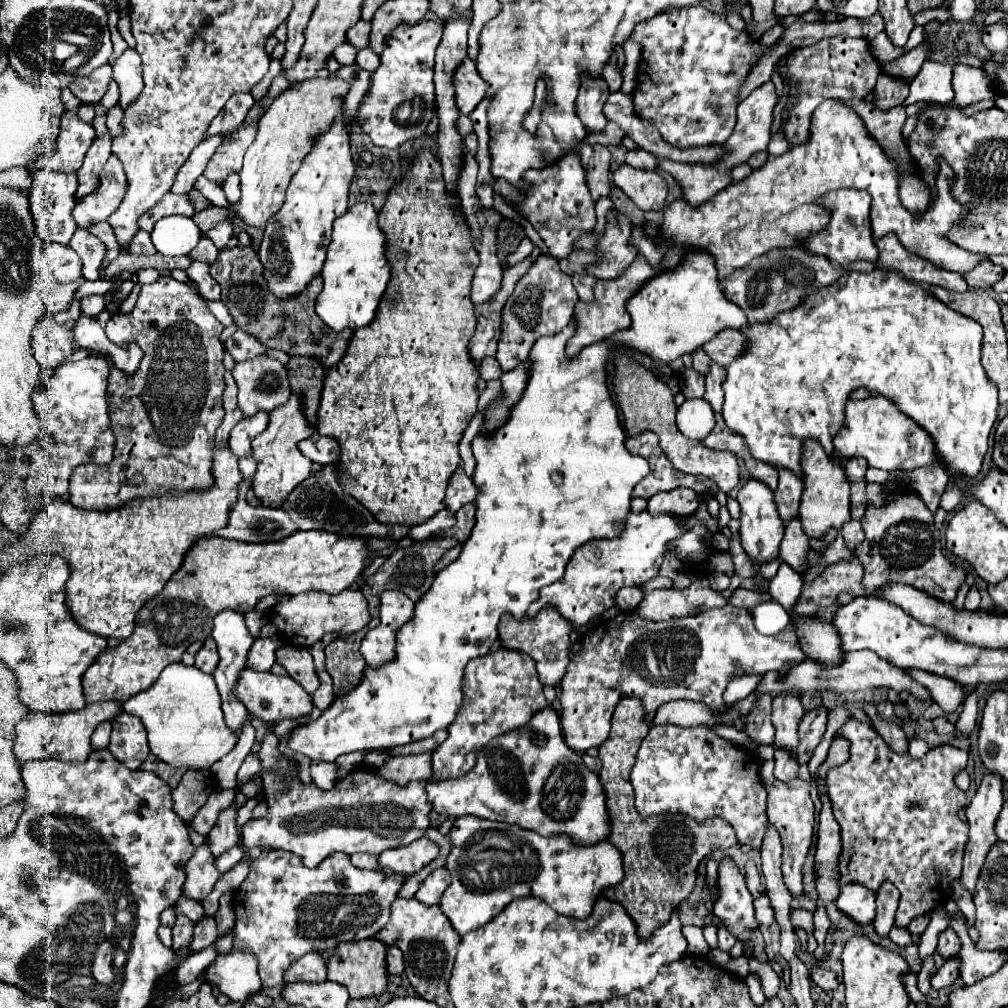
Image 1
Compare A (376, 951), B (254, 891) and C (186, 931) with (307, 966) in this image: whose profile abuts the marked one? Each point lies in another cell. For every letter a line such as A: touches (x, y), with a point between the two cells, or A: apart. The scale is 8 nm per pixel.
A: touches (327, 969)
B: touches (295, 962)
C: apart

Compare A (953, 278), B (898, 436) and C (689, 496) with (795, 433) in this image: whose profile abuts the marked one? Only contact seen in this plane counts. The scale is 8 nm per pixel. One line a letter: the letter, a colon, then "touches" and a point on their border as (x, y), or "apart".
A: touches (899, 274)
B: touches (916, 423)
C: apart

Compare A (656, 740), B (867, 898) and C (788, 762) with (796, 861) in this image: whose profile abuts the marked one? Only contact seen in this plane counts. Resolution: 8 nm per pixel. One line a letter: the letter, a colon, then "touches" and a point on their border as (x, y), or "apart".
A: touches (766, 806)
B: apart
C: touches (785, 782)

